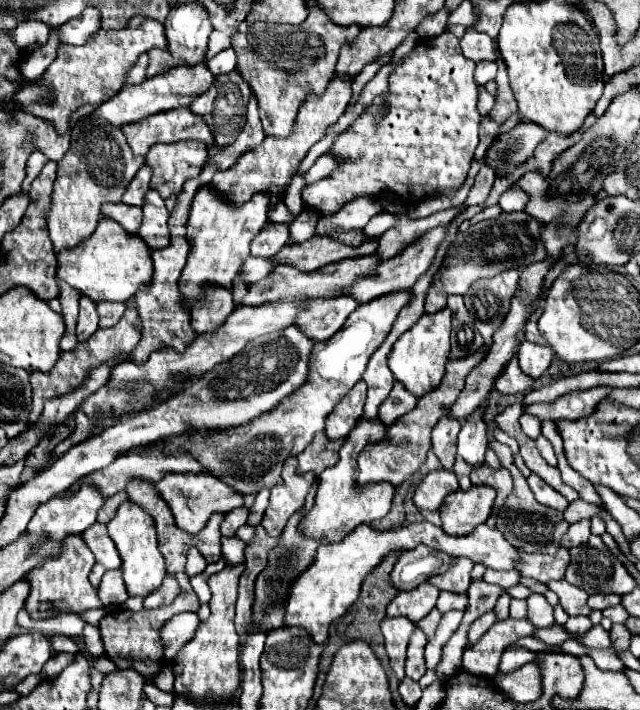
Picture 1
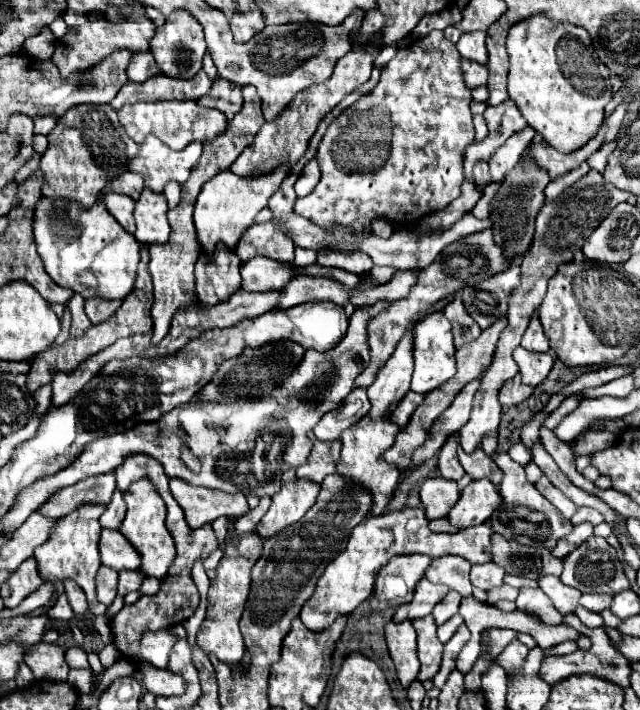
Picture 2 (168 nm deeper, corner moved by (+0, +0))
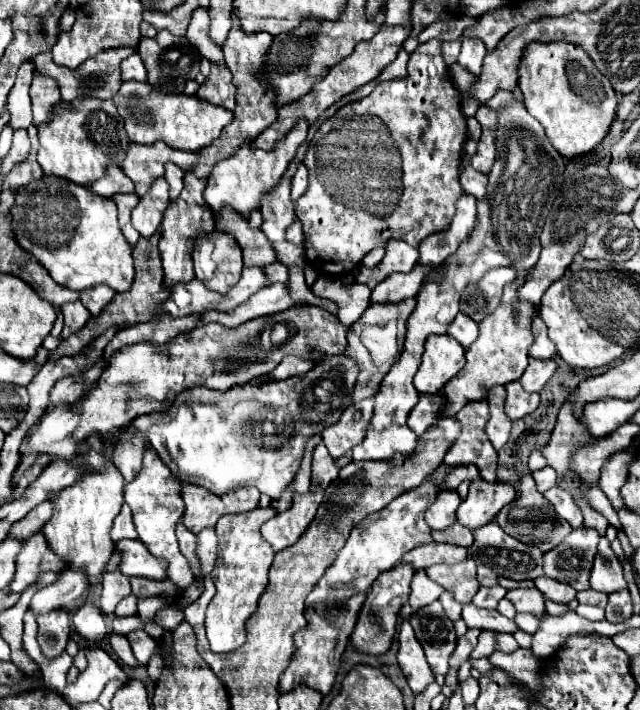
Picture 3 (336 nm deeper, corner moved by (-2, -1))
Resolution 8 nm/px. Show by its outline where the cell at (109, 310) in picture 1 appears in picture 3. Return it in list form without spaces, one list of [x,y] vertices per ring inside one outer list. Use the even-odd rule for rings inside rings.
[[[93,286],[91,290],[81,292],[81,302],[91,312],[91,316],[99,316],[101,310],[107,306],[107,302],[113,300],[113,296],[115,296],[115,290],[111,290],[111,288]]]

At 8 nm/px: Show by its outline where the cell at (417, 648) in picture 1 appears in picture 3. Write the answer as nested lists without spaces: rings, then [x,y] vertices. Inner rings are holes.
[[[433,602],[423,610],[419,610],[417,614],[413,614],[409,622],[415,630],[415,636],[423,644],[433,674],[445,676],[449,668],[447,660],[455,650],[457,636],[453,630],[453,622],[443,612],[443,606],[439,602]]]

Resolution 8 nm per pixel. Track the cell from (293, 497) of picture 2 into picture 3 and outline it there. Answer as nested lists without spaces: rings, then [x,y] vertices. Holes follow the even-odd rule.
[[[319,488],[315,492],[295,494],[289,510],[277,514],[275,518],[267,520],[261,526],[263,538],[273,546],[275,552],[291,546],[315,518],[315,512],[321,502],[323,502],[323,490]]]

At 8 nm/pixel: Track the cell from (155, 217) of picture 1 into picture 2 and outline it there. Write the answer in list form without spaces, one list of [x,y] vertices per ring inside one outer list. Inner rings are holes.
[[[143,189],[133,217],[137,223],[137,231],[133,233],[139,243],[165,243],[169,241],[169,223],[167,223],[167,199],[163,193],[151,193],[151,189]]]

